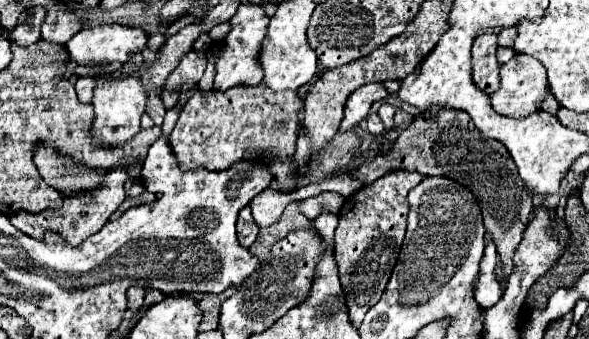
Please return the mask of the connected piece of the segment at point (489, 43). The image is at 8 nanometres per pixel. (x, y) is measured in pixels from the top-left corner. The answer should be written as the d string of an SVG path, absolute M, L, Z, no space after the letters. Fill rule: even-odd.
M494 33L478 35L472 45L472 79L486 93L496 91L500 85L500 63L496 59L496 47L498 35Z

